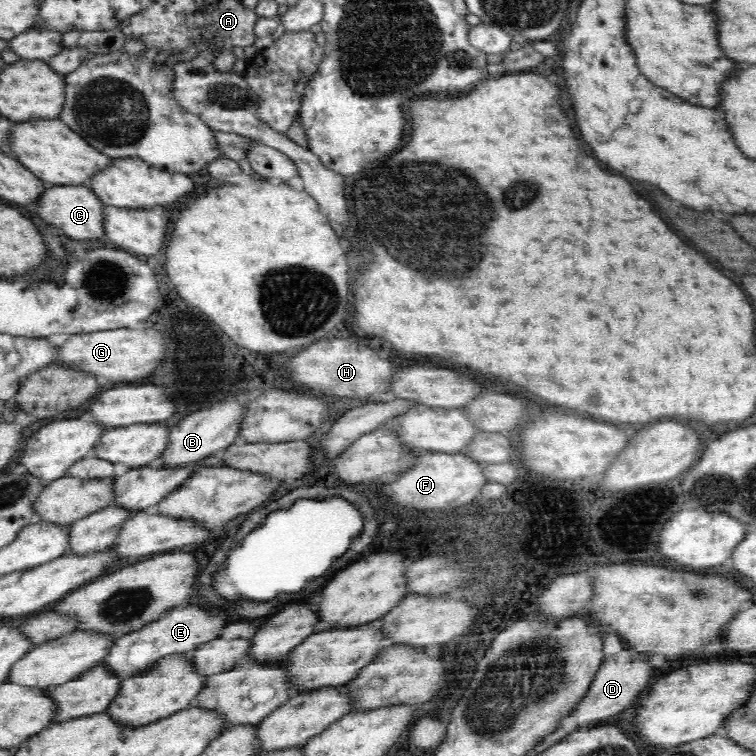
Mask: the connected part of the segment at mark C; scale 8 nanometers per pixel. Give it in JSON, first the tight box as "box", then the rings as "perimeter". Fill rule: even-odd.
{"box":[42,186,107,240],"perimeter":[[[91,186],[50,188],[44,196],[42,218],[48,224],[60,226],[72,240],[102,240],[107,238],[107,205]]]}

